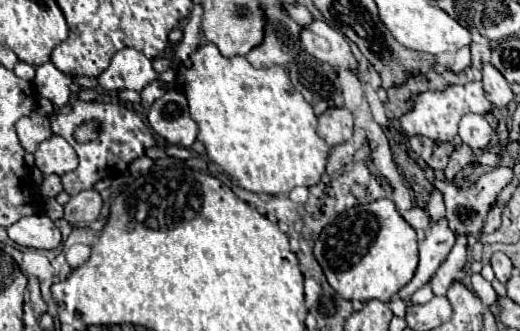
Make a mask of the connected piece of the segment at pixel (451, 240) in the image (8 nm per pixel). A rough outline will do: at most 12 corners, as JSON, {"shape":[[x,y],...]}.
{"shape":[[446,217],[428,227],[418,245],[418,269],[398,291],[408,301],[430,281],[458,233]]}

